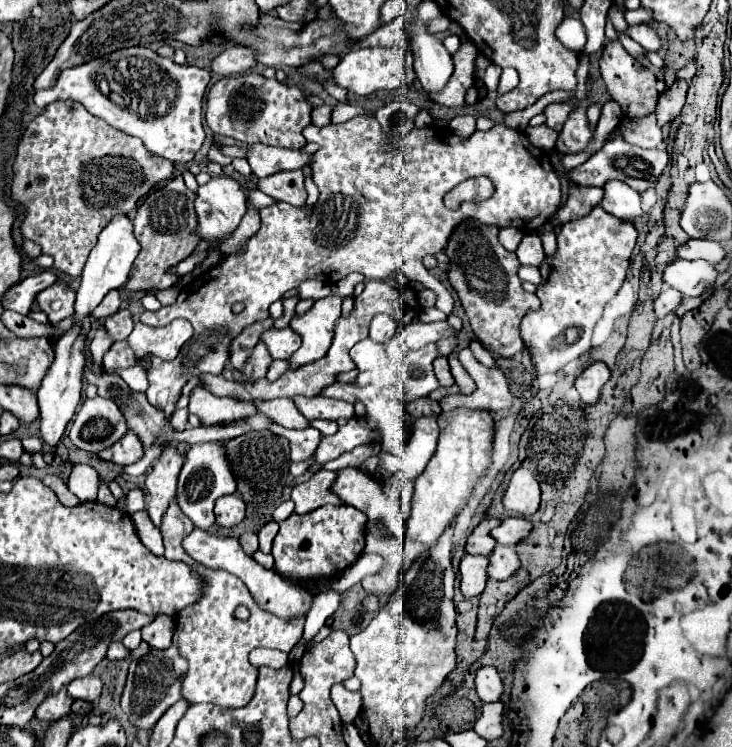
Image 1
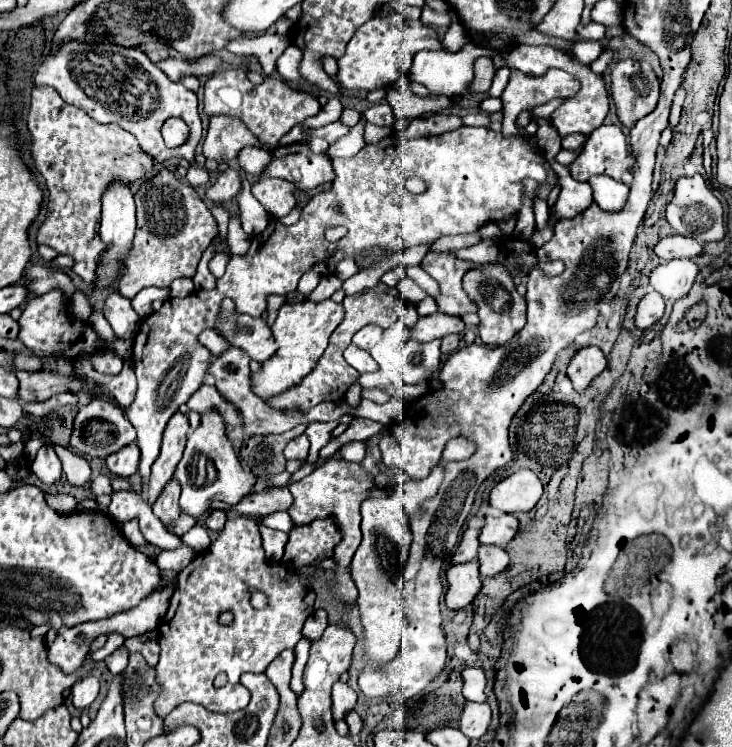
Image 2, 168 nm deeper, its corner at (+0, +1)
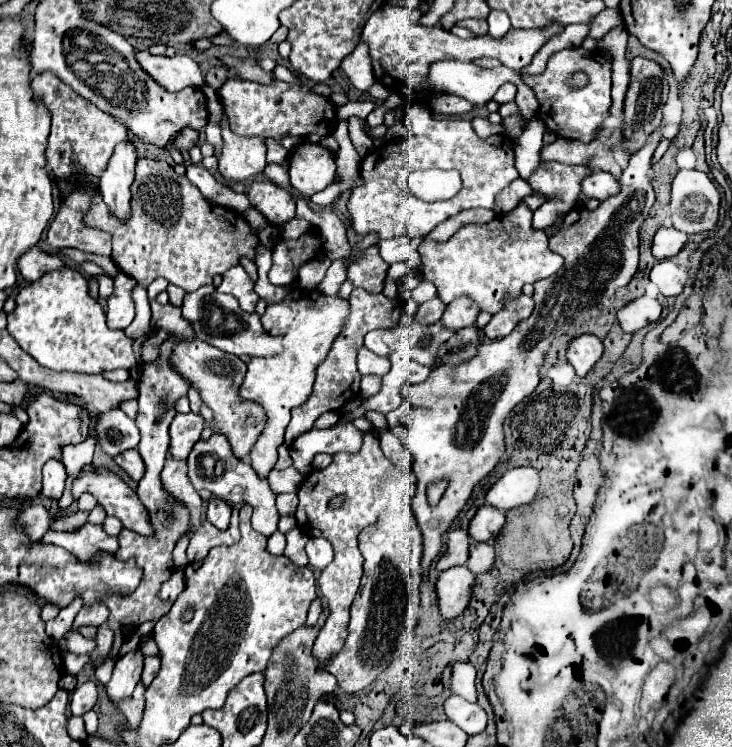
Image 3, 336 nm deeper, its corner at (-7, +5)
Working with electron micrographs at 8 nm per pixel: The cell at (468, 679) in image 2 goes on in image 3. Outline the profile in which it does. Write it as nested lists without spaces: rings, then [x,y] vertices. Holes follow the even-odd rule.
[[[455,662],[453,664],[453,676],[451,676],[451,690],[453,694],[463,696],[465,700],[477,702],[477,668],[471,662]]]

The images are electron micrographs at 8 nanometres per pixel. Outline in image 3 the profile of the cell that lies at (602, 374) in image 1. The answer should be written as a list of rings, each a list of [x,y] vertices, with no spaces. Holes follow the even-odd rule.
[[[583,334],[575,338],[567,348],[567,360],[575,368],[577,376],[587,376],[587,372],[603,356],[603,342],[597,336]]]

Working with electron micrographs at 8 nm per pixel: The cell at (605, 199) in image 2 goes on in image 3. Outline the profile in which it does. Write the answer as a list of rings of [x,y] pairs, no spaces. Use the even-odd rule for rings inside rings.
[[[593,172],[591,176],[587,176],[587,180],[583,180],[583,194],[589,198],[597,198],[601,202],[609,196],[619,194],[619,190],[619,180],[615,180],[615,176],[609,172]]]

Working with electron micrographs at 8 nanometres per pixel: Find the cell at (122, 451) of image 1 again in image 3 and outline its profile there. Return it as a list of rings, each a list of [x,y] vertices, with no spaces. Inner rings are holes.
[[[133,448],[133,450],[127,450],[119,456],[115,456],[115,462],[133,478],[133,480],[141,480],[143,472],[145,472],[145,464],[143,464],[143,458],[141,454]]]

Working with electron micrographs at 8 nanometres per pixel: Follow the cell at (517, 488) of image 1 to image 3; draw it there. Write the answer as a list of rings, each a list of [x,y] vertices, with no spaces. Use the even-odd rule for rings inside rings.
[[[521,466],[505,472],[487,492],[485,500],[499,508],[511,510],[517,506],[531,504],[541,488],[541,476],[531,466]]]

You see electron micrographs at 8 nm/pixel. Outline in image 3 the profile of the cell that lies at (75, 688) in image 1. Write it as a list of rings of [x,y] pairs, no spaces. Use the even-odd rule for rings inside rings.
[[[85,682],[75,688],[71,696],[71,712],[75,716],[83,716],[87,710],[91,710],[97,702],[97,684],[95,682]]]

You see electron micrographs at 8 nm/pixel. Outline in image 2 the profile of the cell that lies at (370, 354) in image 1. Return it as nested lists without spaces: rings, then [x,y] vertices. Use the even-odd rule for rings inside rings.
[[[350,344],[350,346],[344,350],[344,358],[346,358],[346,362],[348,362],[352,368],[356,368],[358,372],[376,372],[376,370],[378,370],[376,360],[374,360],[366,350],[362,350],[362,348],[354,346],[354,344]]]

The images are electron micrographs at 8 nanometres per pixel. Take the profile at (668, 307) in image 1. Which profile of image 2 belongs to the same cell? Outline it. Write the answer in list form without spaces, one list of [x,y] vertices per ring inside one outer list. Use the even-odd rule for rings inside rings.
[[[650,292],[638,302],[634,324],[636,328],[646,330],[654,326],[662,318],[662,314],[664,314],[664,298],[658,292]]]

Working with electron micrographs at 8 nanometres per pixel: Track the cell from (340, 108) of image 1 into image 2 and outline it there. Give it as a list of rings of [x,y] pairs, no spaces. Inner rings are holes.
[[[367,122],[364,130],[364,140],[366,143],[377,144],[381,139],[391,135],[392,128],[379,127]]]

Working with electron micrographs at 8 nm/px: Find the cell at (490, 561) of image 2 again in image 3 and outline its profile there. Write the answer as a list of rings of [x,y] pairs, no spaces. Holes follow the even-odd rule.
[[[473,542],[467,566],[471,568],[473,574],[483,574],[493,568],[495,562],[495,548],[487,542]]]

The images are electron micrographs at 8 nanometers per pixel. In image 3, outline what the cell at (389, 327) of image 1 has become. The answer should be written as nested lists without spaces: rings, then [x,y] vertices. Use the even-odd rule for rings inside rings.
[[[395,328],[395,330],[371,330],[367,336],[365,336],[365,346],[379,354],[379,356],[387,356],[391,352],[391,344],[395,342],[395,336],[401,334],[401,328]]]

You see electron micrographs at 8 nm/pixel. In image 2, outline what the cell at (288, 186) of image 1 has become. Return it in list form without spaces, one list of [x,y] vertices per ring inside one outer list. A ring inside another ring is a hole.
[[[260,178],[252,186],[254,198],[274,218],[282,218],[294,208],[296,204],[296,198],[292,194],[294,190],[296,186],[292,186],[292,182],[286,182],[280,178]]]

